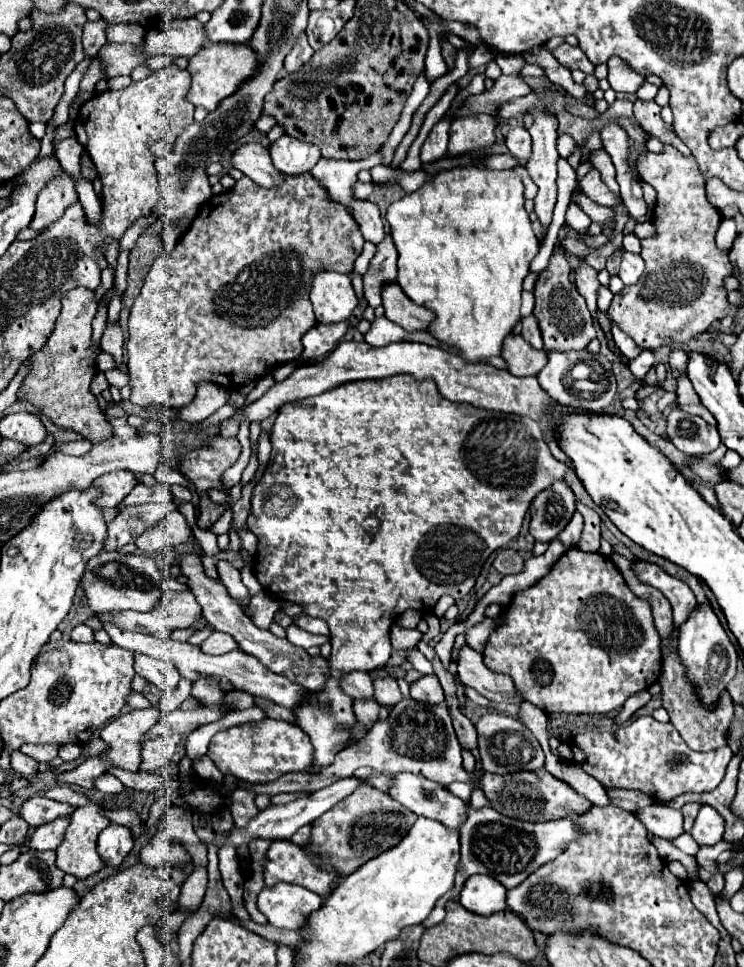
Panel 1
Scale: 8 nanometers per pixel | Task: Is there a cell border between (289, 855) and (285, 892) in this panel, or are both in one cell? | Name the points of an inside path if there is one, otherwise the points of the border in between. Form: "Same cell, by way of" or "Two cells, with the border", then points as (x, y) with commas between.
Two cells, with the border (265, 886), (272, 887), (282, 882), (301, 885), (301, 887), (310, 888), (313, 893), (317, 893), (324, 900)

